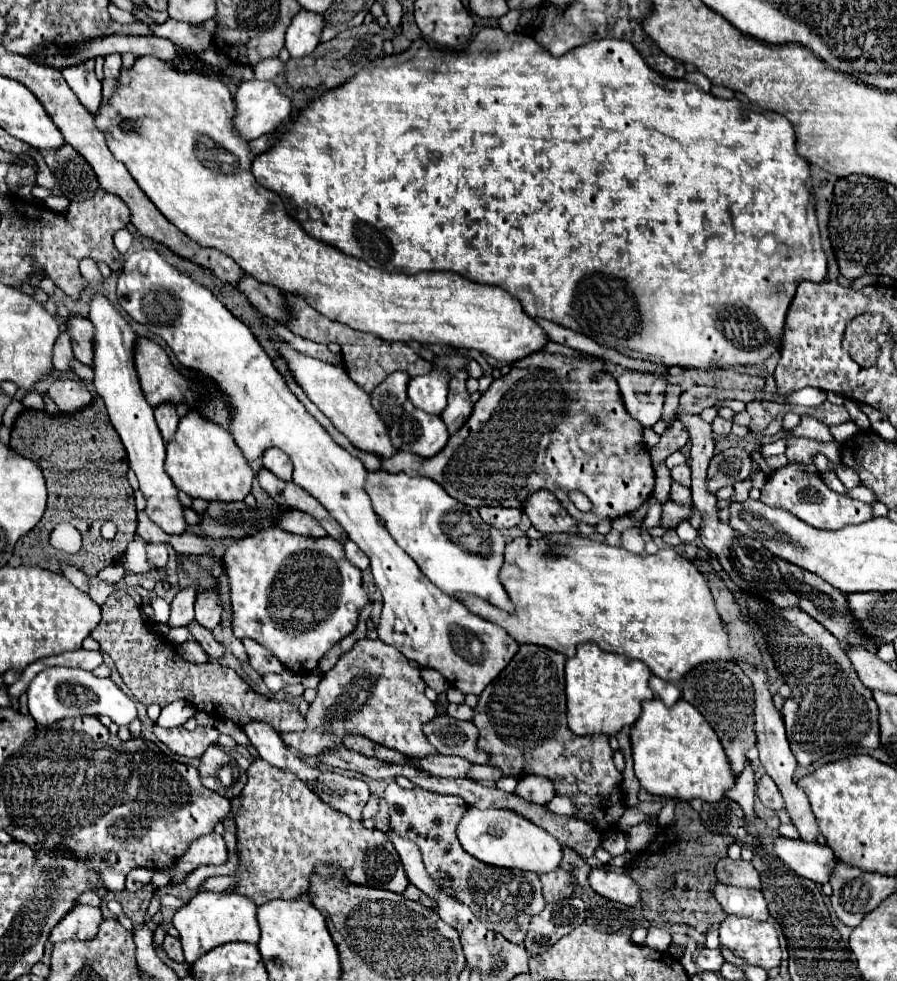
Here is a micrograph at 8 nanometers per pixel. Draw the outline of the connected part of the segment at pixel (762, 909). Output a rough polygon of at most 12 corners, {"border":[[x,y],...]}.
{"border":[[717,883],[717,897],[729,915],[767,921],[769,911],[757,889]]}

